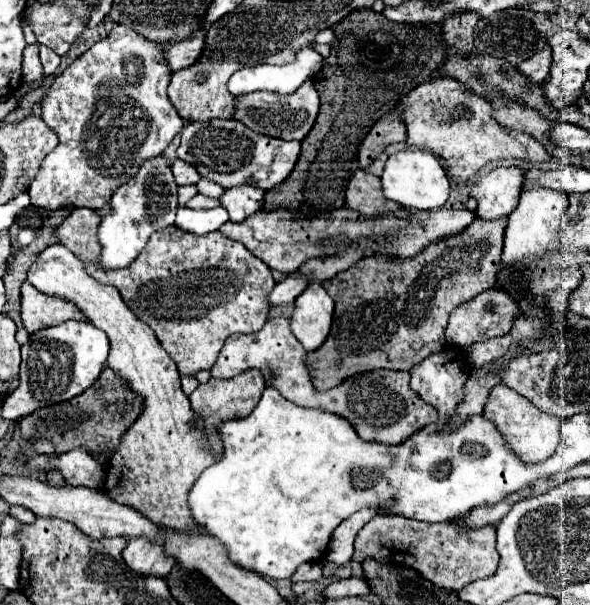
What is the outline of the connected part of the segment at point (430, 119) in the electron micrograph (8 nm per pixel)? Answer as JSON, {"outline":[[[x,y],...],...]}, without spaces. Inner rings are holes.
{"outline":[[[433,77],[411,89],[395,105],[393,113],[407,127],[405,143],[419,149],[431,149],[431,153],[441,155],[451,167],[449,175],[455,183],[465,183],[487,161],[521,157],[525,161],[543,163],[551,159],[539,141],[535,141],[529,133],[501,125],[491,115],[493,105],[487,105],[483,97],[477,97],[463,83],[451,77]]]}

